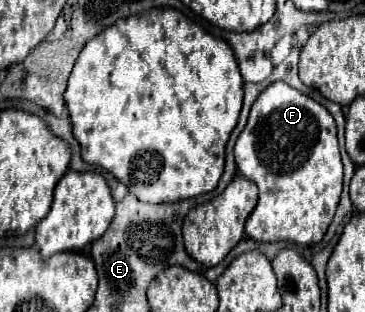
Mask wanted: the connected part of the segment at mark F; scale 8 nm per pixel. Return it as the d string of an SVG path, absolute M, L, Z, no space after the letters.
M271 84L265 88L249 114L249 122L237 138L235 162L239 172L253 180L259 188L259 202L247 218L245 232L257 242L295 242L295 244L317 244L323 240L333 214L339 204L343 186L343 164L337 142L337 128L333 116L319 102L287 88L287 84Z

